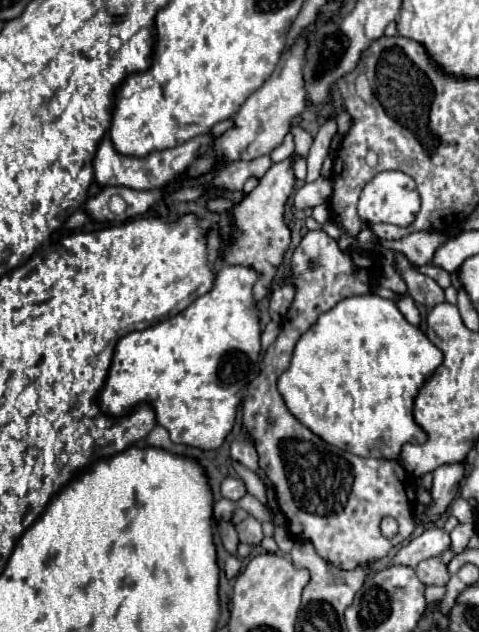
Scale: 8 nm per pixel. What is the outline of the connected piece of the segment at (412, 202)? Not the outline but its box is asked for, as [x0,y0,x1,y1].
[358,170,420,226]

